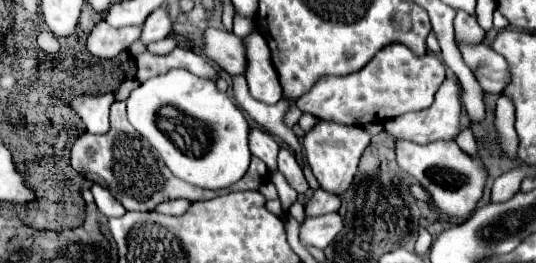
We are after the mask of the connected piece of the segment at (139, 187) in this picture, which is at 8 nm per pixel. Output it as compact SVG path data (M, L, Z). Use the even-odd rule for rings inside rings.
M126 102L112 104L110 130L106 134L94 136L86 132L80 138L76 138L72 146L70 164L76 172L84 174L88 180L108 188L112 196L126 210L136 210L136 212L150 212L160 202L166 202L166 200L186 198L190 202L196 202L196 200L210 200L228 192L228 190L204 190L176 178L168 170L160 154L150 146L150 142L144 140L136 130L132 130L132 124L126 118Z

